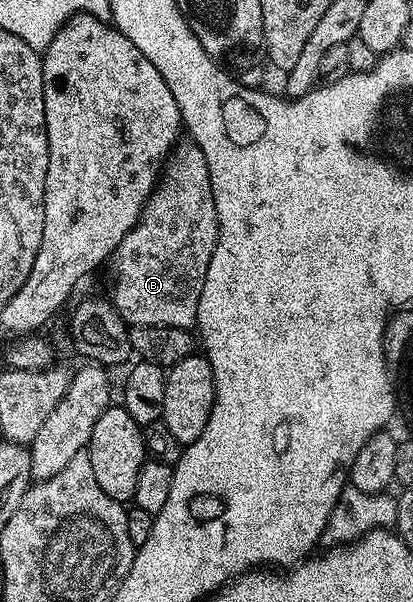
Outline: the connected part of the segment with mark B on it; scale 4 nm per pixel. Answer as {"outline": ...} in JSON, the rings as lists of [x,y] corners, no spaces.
{"outline":[[[192,139],[182,140],[174,145],[173,152],[165,162],[163,176],[146,201],[137,226],[126,235],[123,243],[119,243],[111,258],[114,281],[111,300],[126,325],[192,330],[197,323],[199,295],[203,291],[203,279],[217,246],[218,235],[219,219],[215,211],[215,195],[211,191],[207,159],[203,159],[203,151],[199,151]]]}

